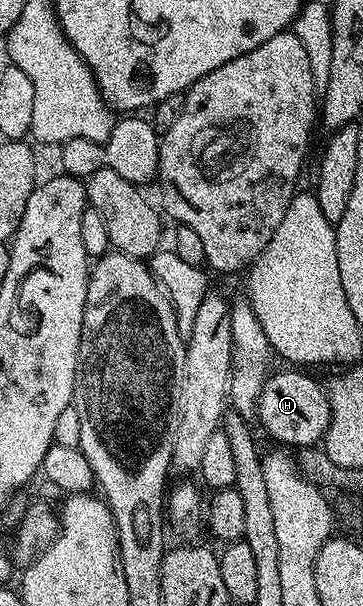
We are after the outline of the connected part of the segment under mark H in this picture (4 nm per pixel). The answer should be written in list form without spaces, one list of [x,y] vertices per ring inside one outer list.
[[[290,370],[294,372],[278,372],[276,371],[273,374],[267,376],[266,381],[263,384],[262,393],[259,395],[257,400],[257,411],[256,411],[256,420],[259,420],[262,423],[262,428],[267,432],[268,435],[271,436],[274,440],[279,440],[279,445],[289,446],[291,449],[297,450],[302,447],[308,447],[311,445],[317,445],[319,441],[321,441],[322,437],[325,436],[326,431],[328,430],[328,426],[330,425],[330,400],[326,396],[326,388],[323,385],[318,385],[316,381],[313,380],[312,377],[309,376],[309,371],[306,370]]]

